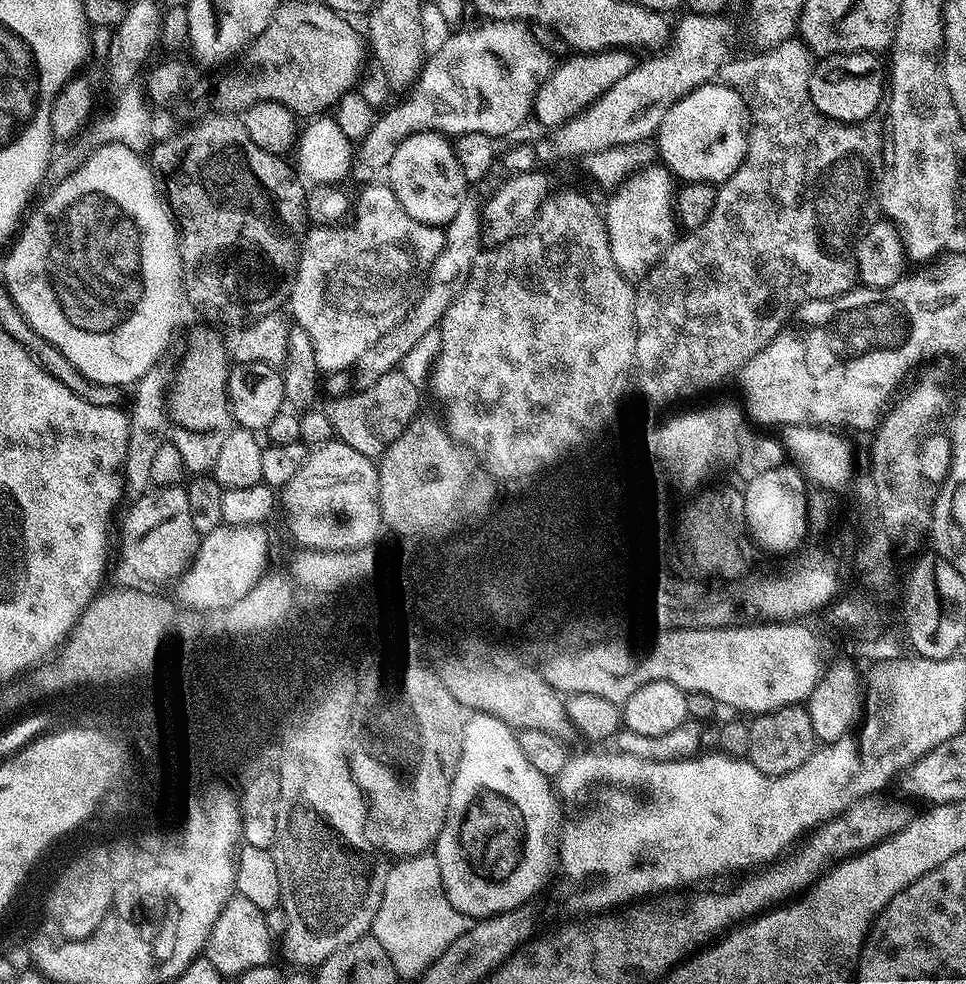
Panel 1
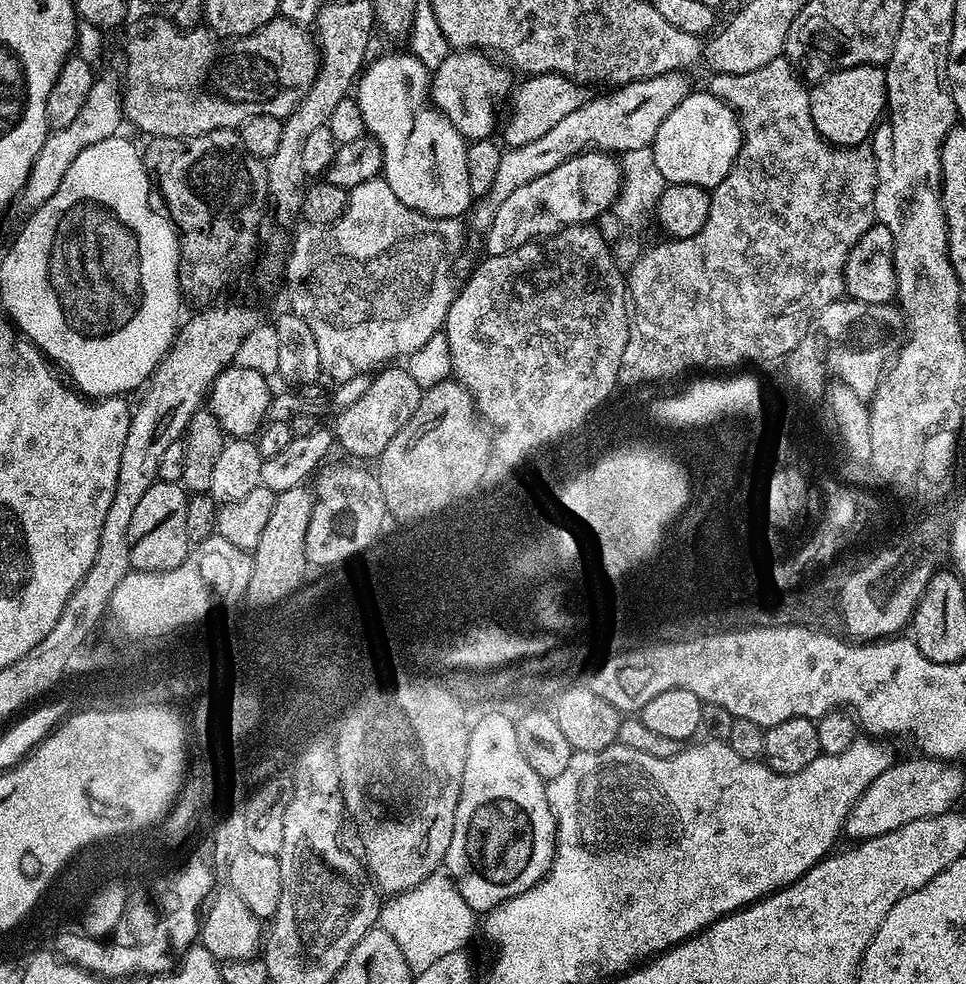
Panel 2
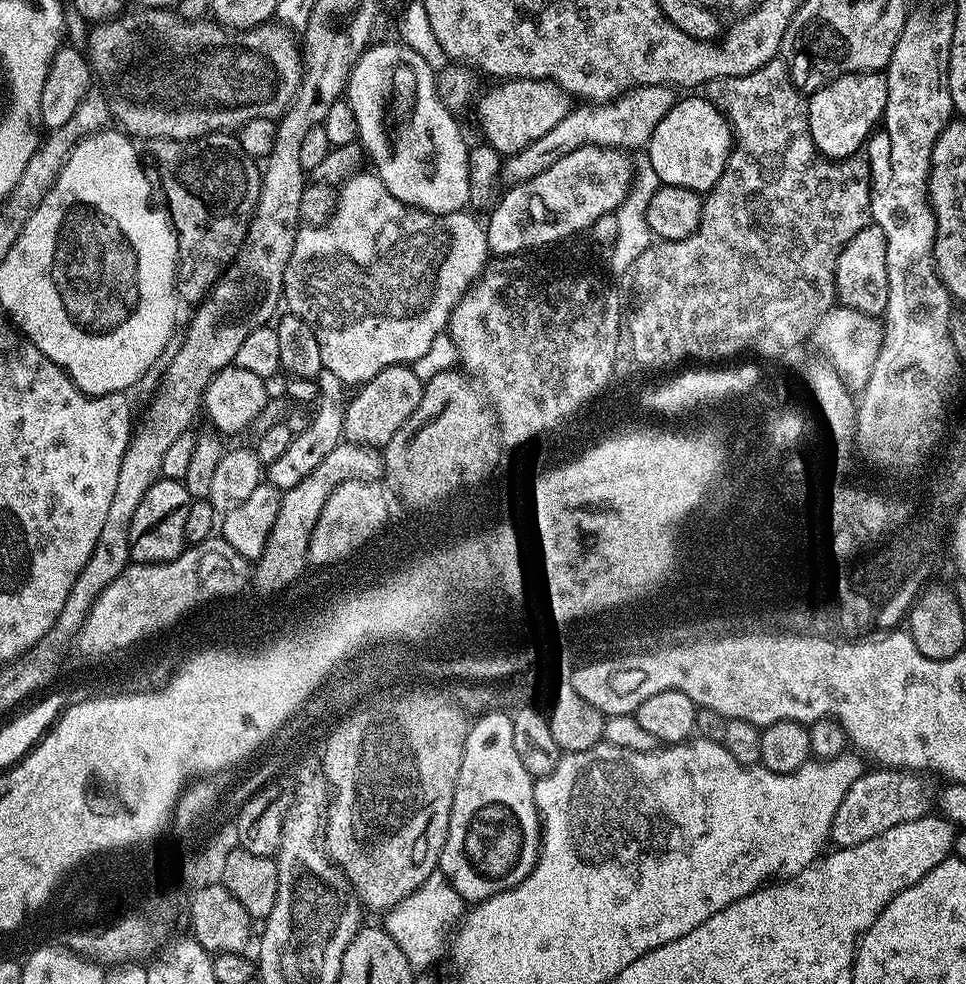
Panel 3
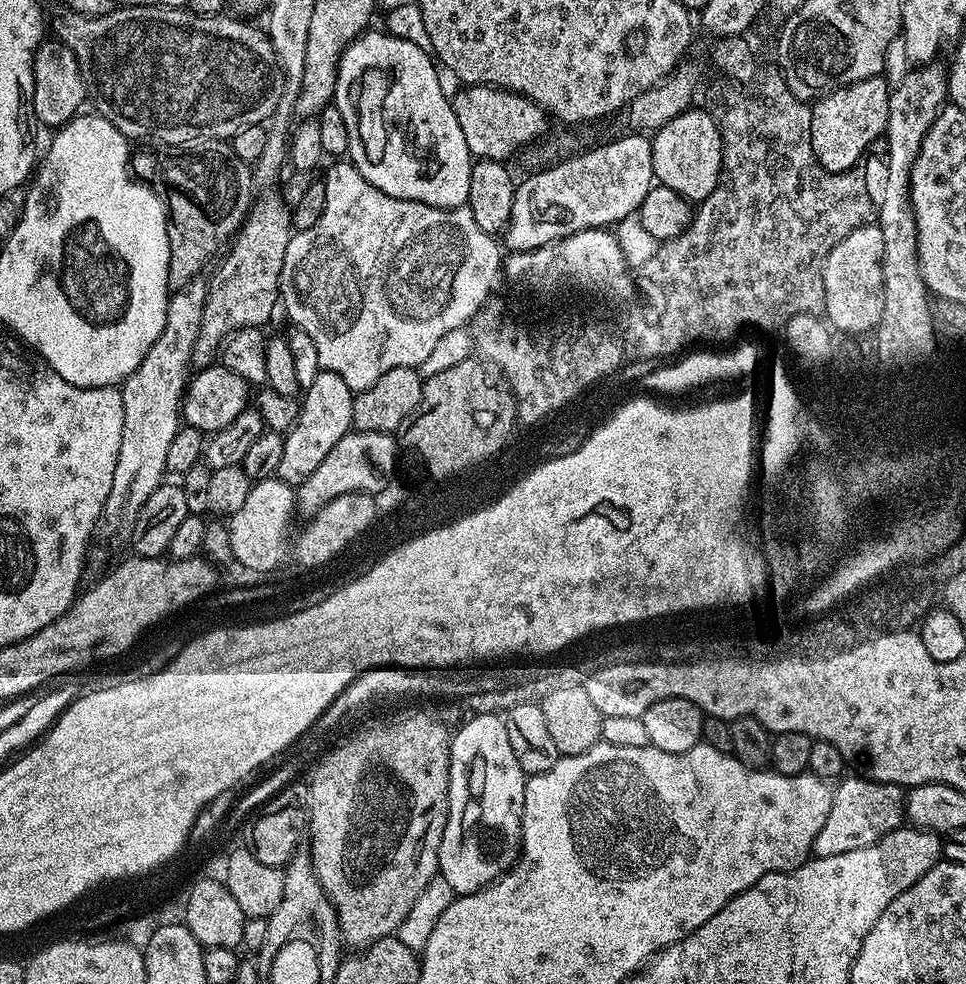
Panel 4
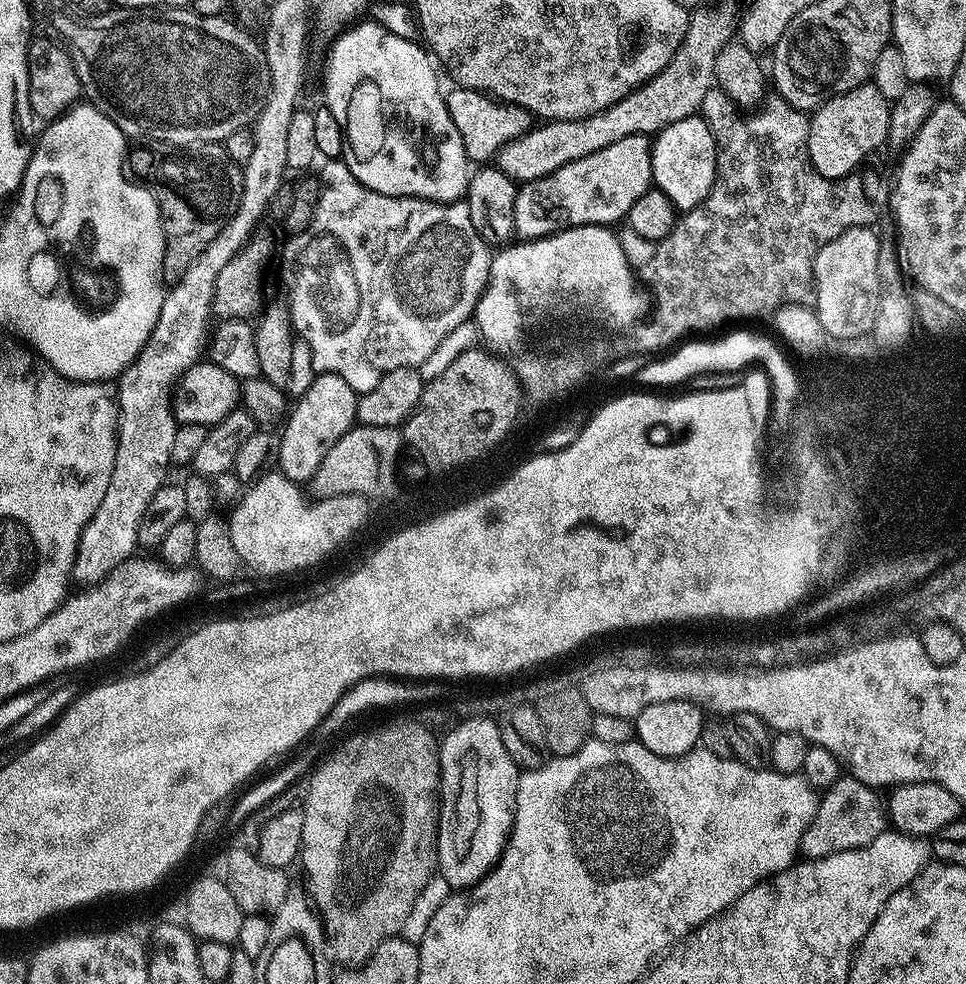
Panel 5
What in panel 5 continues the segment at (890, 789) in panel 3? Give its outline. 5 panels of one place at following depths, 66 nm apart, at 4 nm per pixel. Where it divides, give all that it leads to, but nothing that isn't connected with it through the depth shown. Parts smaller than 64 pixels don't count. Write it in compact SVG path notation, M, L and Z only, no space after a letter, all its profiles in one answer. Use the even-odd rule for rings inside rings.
M844 774L839 780L823 789L814 818L806 826L800 839L799 855L804 860L826 858L855 848L865 848L878 834L886 831L886 808L875 791L853 776Z

